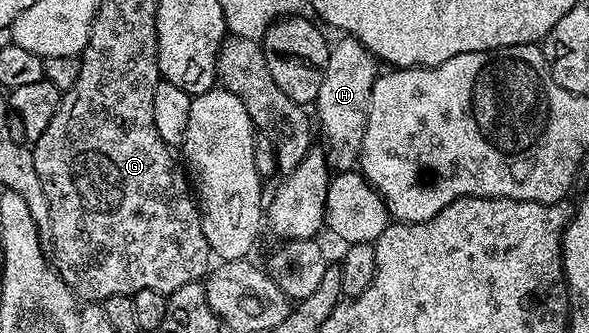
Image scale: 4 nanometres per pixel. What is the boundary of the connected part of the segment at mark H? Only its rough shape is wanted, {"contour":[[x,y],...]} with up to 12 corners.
{"contour":[[354,37],[334,40],[313,111],[336,172],[360,162],[377,78]]}

